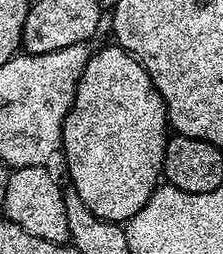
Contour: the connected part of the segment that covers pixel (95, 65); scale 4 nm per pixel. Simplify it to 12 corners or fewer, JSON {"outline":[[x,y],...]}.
{"outline":[[91,52],[62,129],[72,191],[129,222],[159,188],[168,114],[148,71]]}

